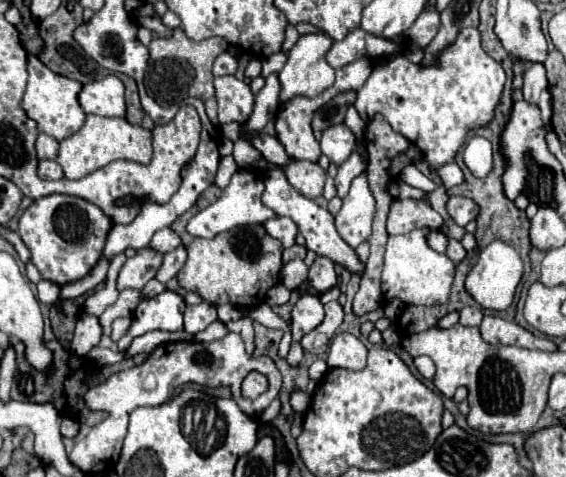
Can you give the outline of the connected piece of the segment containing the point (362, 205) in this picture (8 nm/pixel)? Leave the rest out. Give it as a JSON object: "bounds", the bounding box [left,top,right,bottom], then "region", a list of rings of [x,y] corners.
{"bounds":[336,172,374,248],"region":[[[364,172],[358,178],[354,178],[350,192],[344,198],[344,204],[336,214],[336,230],[346,244],[356,248],[364,240],[368,240],[372,230],[372,218],[374,218],[374,198],[370,194]]]}

